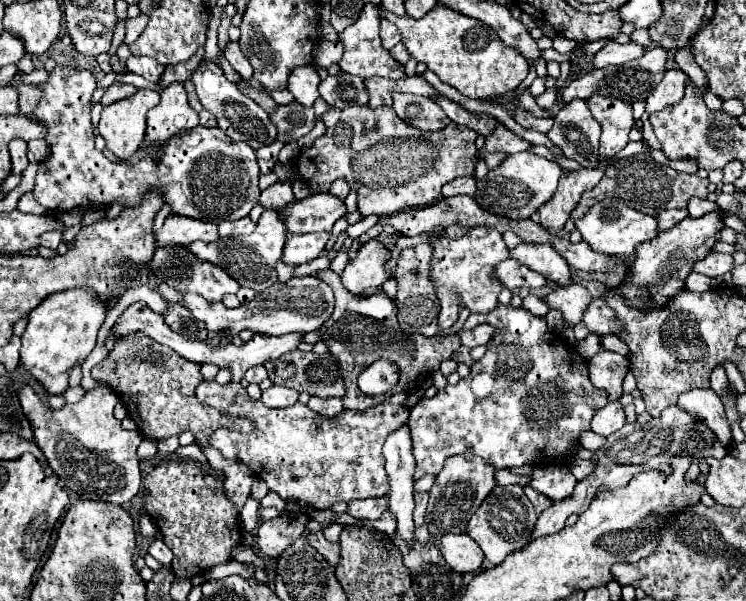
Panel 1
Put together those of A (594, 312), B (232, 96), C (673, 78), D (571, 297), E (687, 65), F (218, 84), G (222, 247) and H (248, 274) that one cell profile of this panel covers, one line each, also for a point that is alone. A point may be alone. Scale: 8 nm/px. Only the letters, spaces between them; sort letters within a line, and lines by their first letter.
A
B F
C
D
E
G H

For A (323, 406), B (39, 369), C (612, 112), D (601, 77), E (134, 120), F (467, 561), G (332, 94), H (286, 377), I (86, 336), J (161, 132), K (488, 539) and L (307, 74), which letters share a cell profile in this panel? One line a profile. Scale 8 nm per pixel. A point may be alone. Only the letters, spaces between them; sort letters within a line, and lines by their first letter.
A
B I
C
D
E
F
G
H
J
K
L

